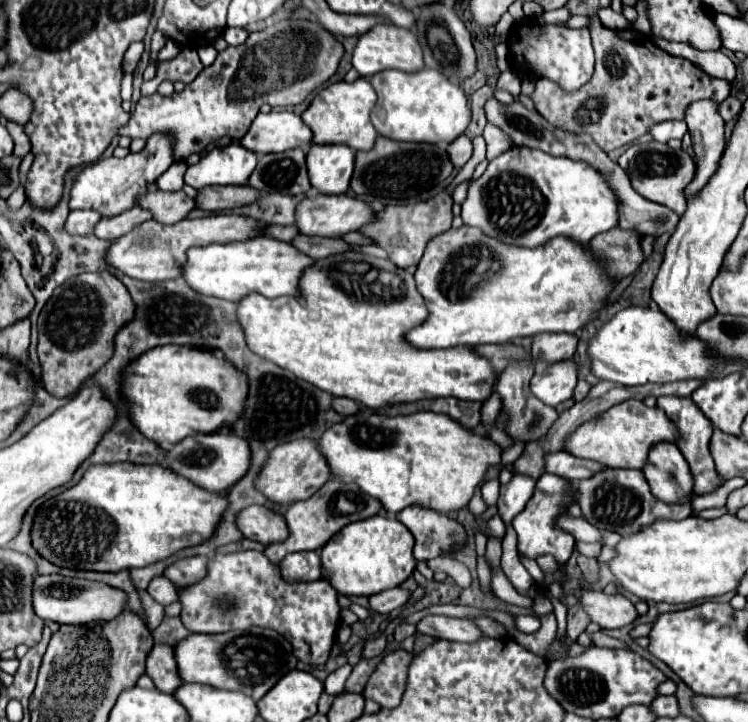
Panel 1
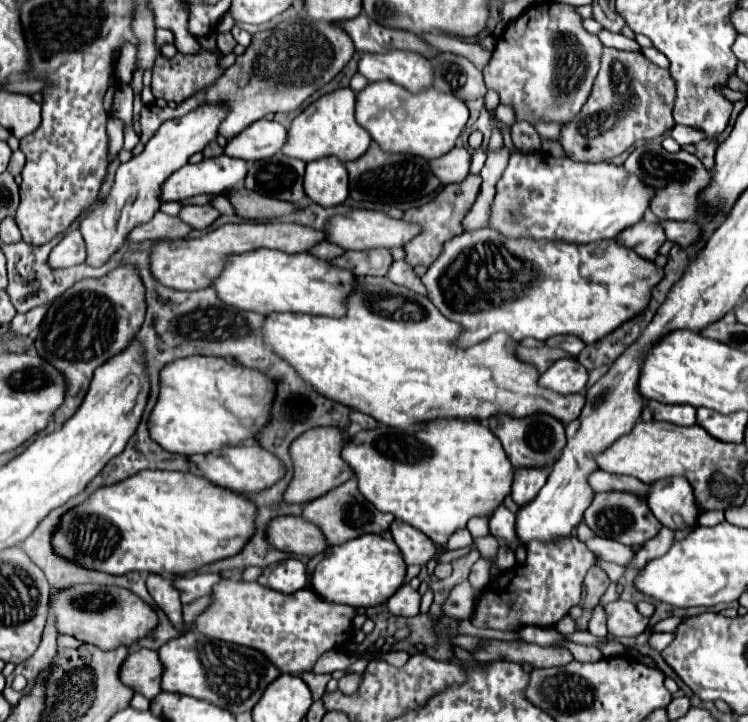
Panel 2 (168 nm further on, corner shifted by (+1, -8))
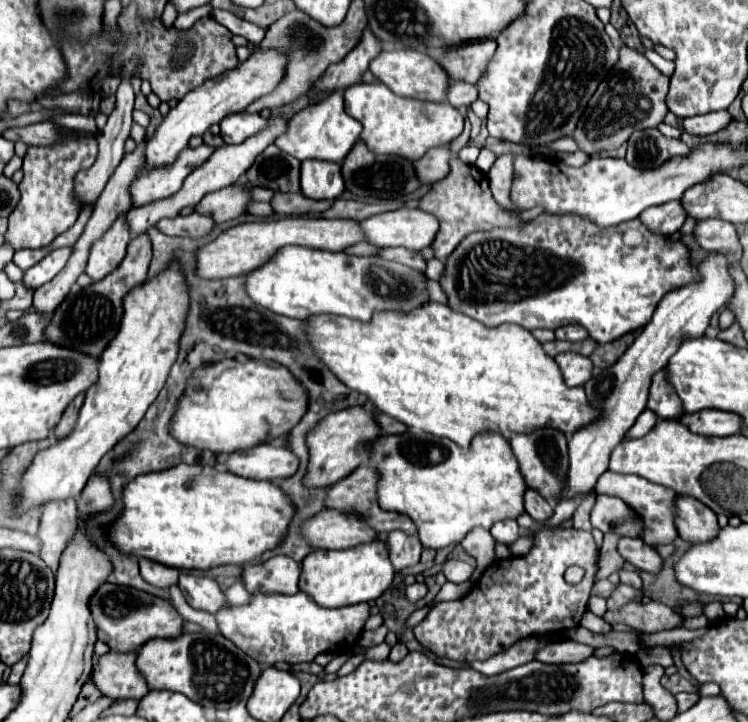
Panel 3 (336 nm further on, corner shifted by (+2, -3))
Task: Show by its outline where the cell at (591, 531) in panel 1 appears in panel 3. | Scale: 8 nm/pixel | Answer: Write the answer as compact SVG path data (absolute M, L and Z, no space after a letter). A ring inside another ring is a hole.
M621 538L619 542L619 554L631 562L635 568L643 570L643 572L651 572L651 574L659 574L663 568L663 558L657 554L655 548L647 546L643 540L639 538Z

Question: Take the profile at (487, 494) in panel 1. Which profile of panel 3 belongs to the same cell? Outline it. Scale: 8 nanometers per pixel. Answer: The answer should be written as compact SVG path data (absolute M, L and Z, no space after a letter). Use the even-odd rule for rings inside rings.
M475 528L467 534L467 538L461 542L467 554L471 554L477 560L477 570L483 572L491 562L495 562L495 540L491 538L491 532L485 528Z

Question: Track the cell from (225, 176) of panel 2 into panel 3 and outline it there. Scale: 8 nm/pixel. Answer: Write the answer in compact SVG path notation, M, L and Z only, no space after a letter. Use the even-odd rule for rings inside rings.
M201 144L197 148L187 146L187 150L183 150L183 154L179 154L179 158L175 158L171 166L157 166L155 170L143 170L129 186L133 206L143 206L173 196L181 188L187 174L191 174L197 166L201 166L213 154L213 150L215 148L207 144Z

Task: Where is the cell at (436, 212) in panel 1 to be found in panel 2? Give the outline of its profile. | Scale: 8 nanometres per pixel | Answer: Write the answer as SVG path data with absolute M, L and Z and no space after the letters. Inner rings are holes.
M468 175L462 183L444 185L444 189L438 193L438 197L434 201L426 203L426 205L420 205L420 207L412 207L402 215L404 221L420 225L420 235L416 235L414 239L410 239L404 245L404 251L406 251L404 261L408 265L424 265L424 267L428 267L438 257L438 253L442 251L442 245L448 239L452 239L452 237L462 233L462 225L460 223L462 223L464 215L470 211L474 199L478 195L478 189L480 189L480 177Z

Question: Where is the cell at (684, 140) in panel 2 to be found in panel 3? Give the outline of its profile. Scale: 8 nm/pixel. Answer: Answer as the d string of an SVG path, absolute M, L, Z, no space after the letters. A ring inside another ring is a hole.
M727 110L711 112L711 114L697 114L691 118L683 118L683 130L693 136L709 136L729 126L731 114Z

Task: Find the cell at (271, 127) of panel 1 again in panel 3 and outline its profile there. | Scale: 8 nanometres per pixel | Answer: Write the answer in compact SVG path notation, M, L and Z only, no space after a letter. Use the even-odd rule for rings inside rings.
M249 112L231 114L223 118L223 122L219 124L221 138L225 140L225 144L241 144L245 138L253 136L265 126L267 126L265 118L261 118L259 114L249 114Z

